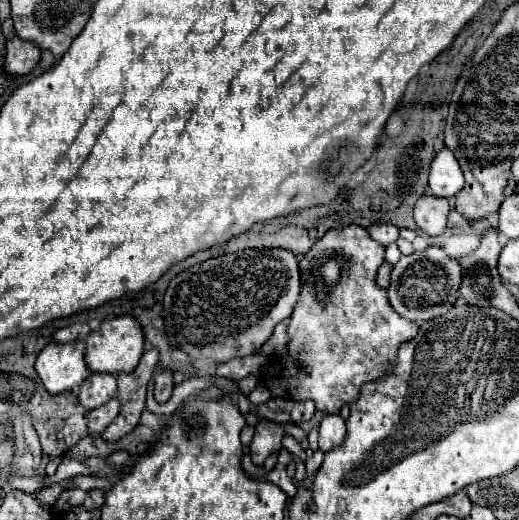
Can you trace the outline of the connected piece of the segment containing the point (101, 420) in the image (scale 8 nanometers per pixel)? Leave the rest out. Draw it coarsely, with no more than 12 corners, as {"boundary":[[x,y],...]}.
{"boundary":[[117,397],[89,411],[89,431],[103,433],[121,411]]}

